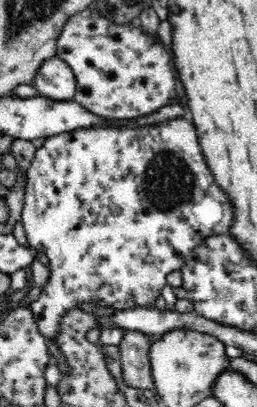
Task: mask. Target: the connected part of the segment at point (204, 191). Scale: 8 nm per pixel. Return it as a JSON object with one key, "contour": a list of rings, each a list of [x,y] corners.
{"contour":[[[176,117],[160,124],[147,124],[144,126],[95,126],[94,128],[76,129],[74,132],[58,133],[56,136],[46,138],[44,144],[36,149],[35,157],[26,171],[25,205],[21,216],[21,223],[29,246],[37,252],[43,251],[49,259],[49,283],[42,289],[37,301],[29,305],[39,331],[47,338],[55,341],[61,335],[61,319],[65,313],[77,307],[78,304],[94,303],[96,300],[105,302],[107,307],[117,310],[151,309],[155,307],[161,289],[165,287],[166,277],[171,271],[183,267],[184,261],[192,255],[201,243],[207,238],[218,234],[227,234],[231,229],[232,219],[235,216],[233,204],[229,196],[221,190],[215,182],[209,166],[205,164],[196,127],[191,120]]]}

